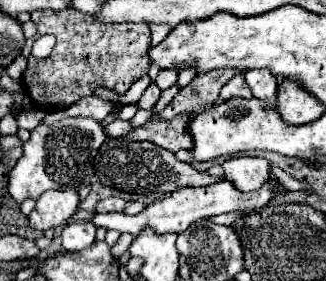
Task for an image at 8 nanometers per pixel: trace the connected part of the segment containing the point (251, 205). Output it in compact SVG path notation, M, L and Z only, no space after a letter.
M269 177L265 181L265 185L261 185L261 189L255 189L253 193L241 193L231 181L221 181L215 185L207 185L207 187L193 187L193 189L179 189L175 193L171 193L171 197L165 197L149 207L145 207L139 215L123 215L123 213L103 213L103 215L95 215L93 223L97 227L105 227L105 229L115 229L119 233L129 233L133 237L139 235L139 231L143 227L151 227L155 233L183 233L189 225L193 225L195 221L203 219L203 217L211 217L211 215L221 215L221 213L231 213L231 211L249 211L249 209L259 209L265 207L271 199L275 199L279 193L287 193L287 189L279 183L273 185L273 177Z

